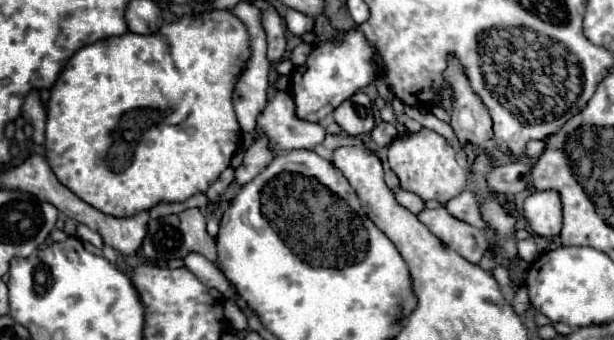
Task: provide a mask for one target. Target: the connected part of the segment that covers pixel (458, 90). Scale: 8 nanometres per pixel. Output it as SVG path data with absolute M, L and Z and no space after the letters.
M451 58L451 66L447 68L447 82L451 82L455 90L451 128L455 130L461 144L469 140L473 144L473 150L477 150L485 140L491 138L491 118L487 114L487 108L479 102L479 98L475 98L455 58Z

